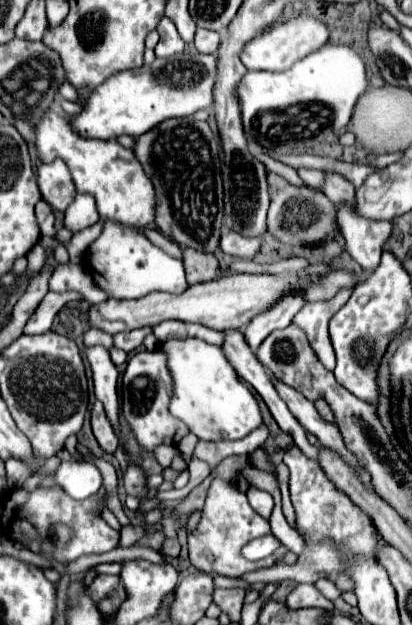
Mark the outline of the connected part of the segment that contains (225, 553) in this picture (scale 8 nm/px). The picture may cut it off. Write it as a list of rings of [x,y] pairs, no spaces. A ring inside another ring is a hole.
[[[216,476],[208,488],[208,496],[206,496],[206,504],[202,508],[202,518],[198,522],[198,528],[188,536],[188,556],[190,556],[192,566],[198,568],[200,572],[240,578],[246,572],[254,572],[254,570],[274,564],[274,560],[276,560],[274,556],[270,556],[268,560],[250,562],[250,560],[242,558],[242,554],[240,554],[244,544],[248,544],[250,540],[254,540],[258,536],[264,536],[264,534],[270,534],[268,520],[260,518],[252,510],[244,492],[230,486],[228,480]]]

